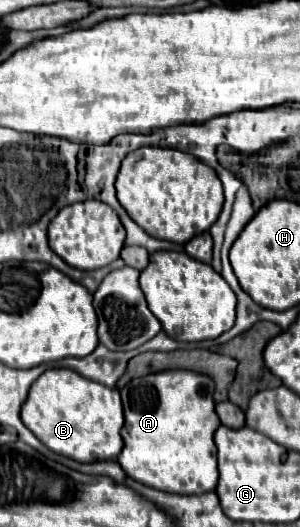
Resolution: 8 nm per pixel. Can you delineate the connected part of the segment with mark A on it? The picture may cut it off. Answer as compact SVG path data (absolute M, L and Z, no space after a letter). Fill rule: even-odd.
M163 370L141 376L123 386L121 398L125 408L125 426L121 430L121 436L125 440L125 448L119 454L117 462L121 464L125 474L139 480L141 484L175 494L203 494L215 490L219 472L213 434L221 426L221 420L215 412L213 392L215 392L213 380L205 374L191 370Z

